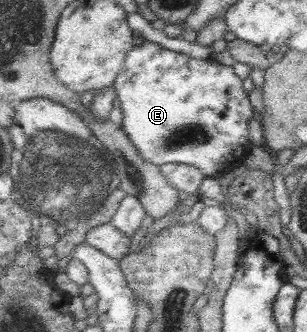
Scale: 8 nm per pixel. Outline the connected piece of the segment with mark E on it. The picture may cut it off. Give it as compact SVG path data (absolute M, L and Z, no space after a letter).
M144 40L128 52L123 71L115 81L115 89L121 103L124 130L140 149L144 159L160 166L172 163L191 164L201 168L205 175L218 177L226 172L242 171L244 160L252 146L248 140L248 122L258 116L250 105L248 94L244 93L242 83L234 66L220 64L214 58L198 59Z

